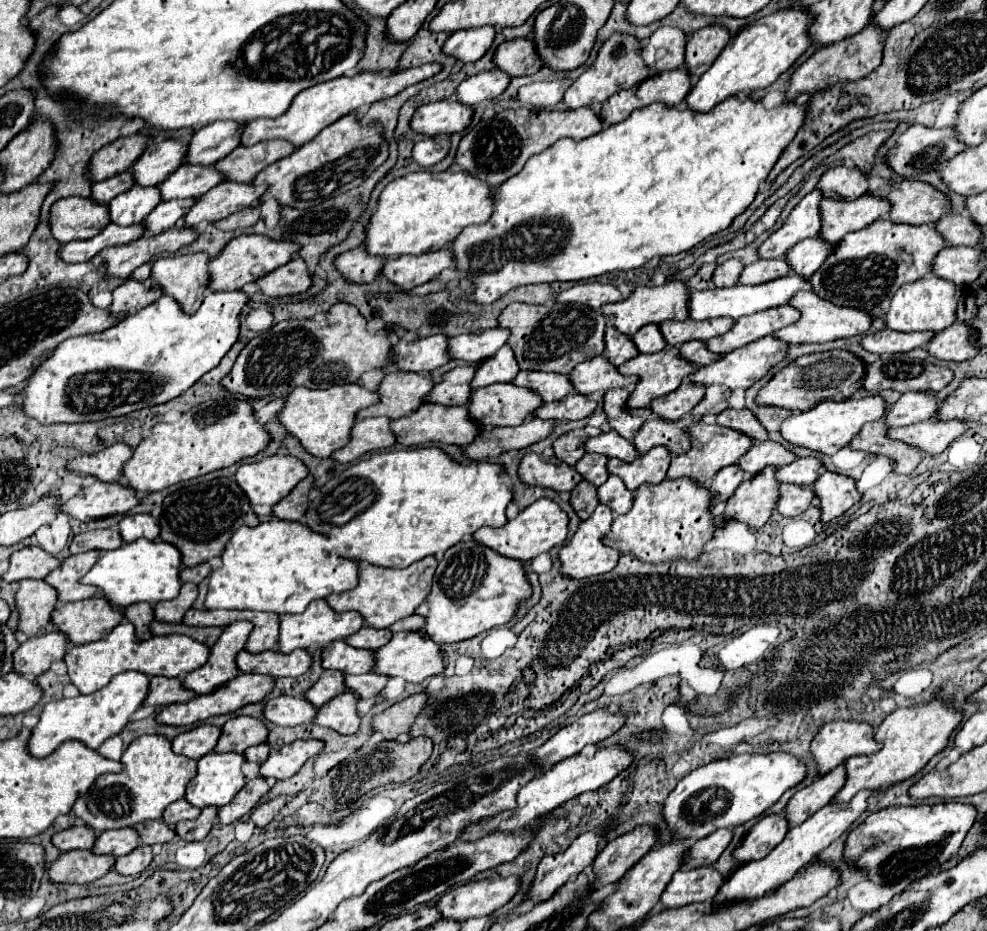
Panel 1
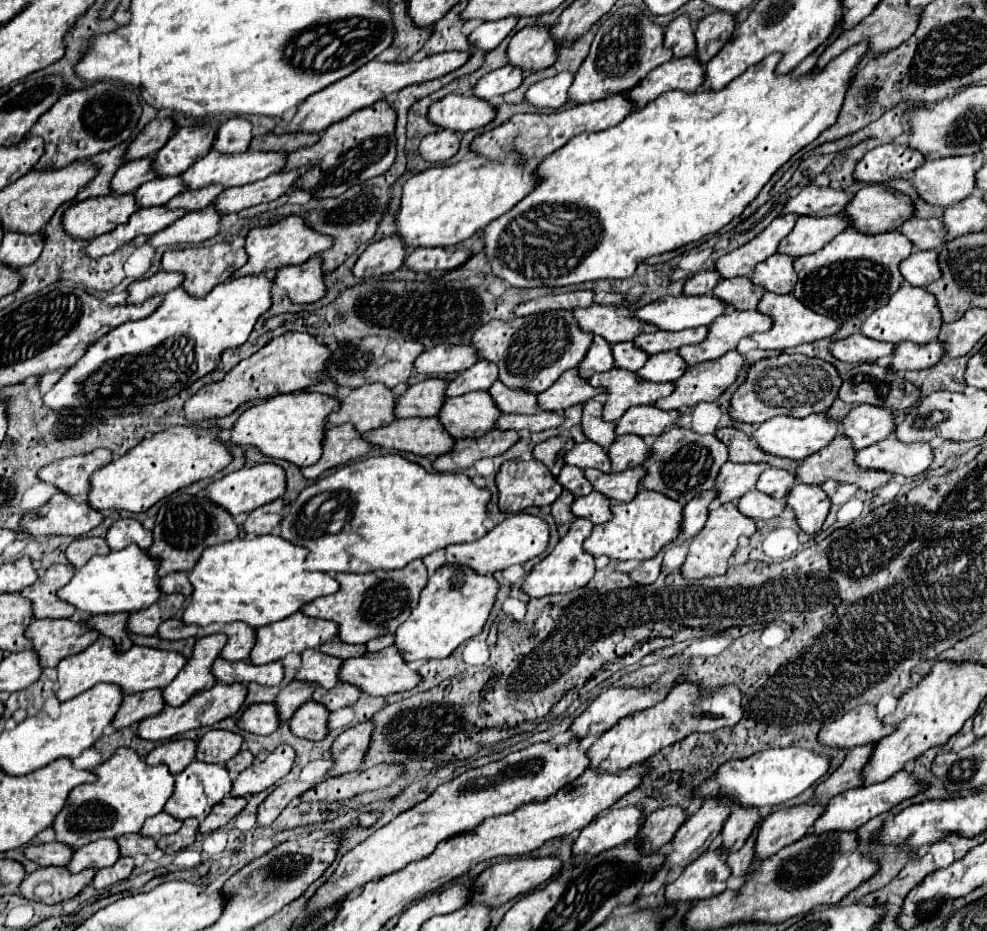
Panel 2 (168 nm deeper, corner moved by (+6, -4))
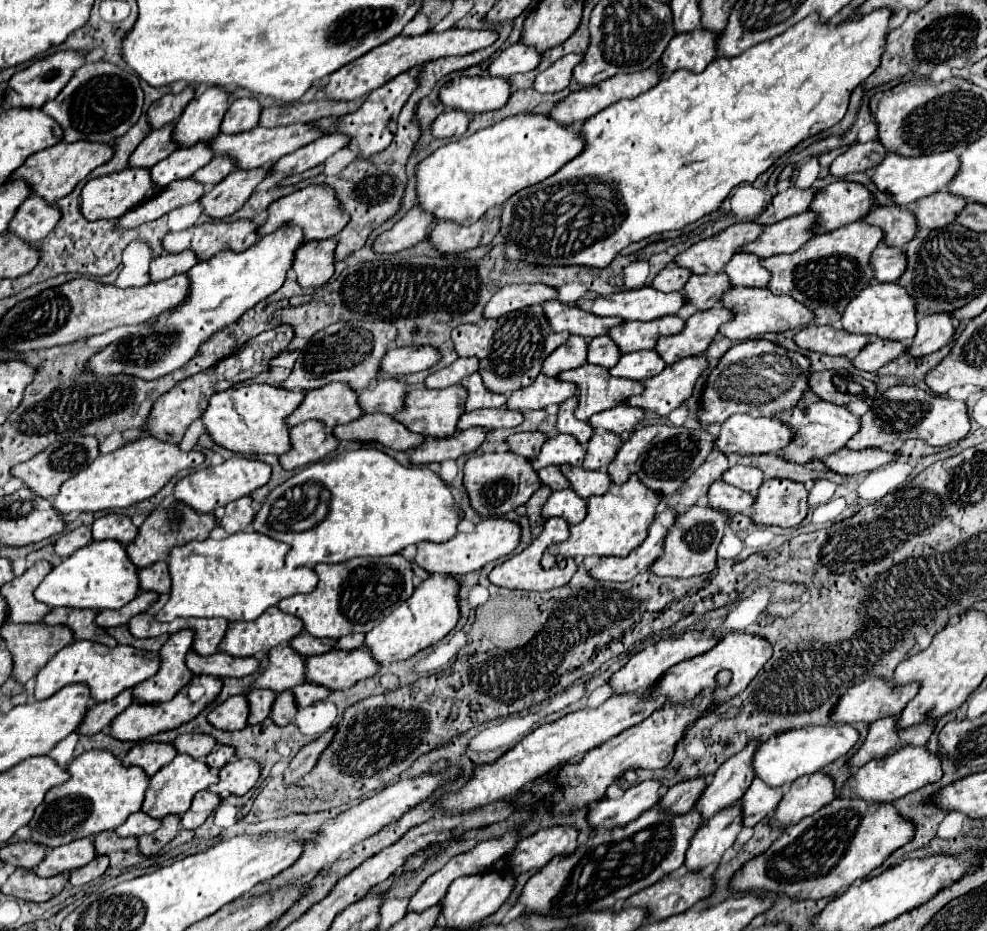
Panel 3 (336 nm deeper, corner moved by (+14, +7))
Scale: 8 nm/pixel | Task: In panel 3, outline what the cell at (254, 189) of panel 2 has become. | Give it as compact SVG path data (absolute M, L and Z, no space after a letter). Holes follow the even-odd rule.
M328 133L324 137L320 137L318 141L304 145L302 149L296 149L294 153L282 157L280 161L276 161L272 165L272 173L288 173L288 175L296 175L302 173L310 167L316 167L320 163L324 163L330 155L334 155L336 151L344 149L350 143L350 137L344 133Z

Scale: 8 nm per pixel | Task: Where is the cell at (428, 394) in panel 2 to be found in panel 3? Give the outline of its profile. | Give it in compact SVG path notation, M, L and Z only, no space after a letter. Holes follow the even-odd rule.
M382 379L372 389L364 389L358 395L358 407L364 409L364 413L388 413L394 415L398 409L402 409L404 395L408 391L408 385L396 379Z

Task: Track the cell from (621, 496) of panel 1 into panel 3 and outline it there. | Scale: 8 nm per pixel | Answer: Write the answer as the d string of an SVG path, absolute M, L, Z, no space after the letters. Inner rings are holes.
M572 489L554 491L548 497L546 505L542 505L542 517L544 519L562 517L562 519L566 519L568 525L582 521L584 515L586 515L586 501L580 499Z

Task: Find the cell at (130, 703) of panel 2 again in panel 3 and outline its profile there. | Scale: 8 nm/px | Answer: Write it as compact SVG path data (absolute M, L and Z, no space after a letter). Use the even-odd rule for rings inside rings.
M132 689L122 691L118 697L104 701L104 703L94 703L90 705L90 709L86 711L86 717L82 719L82 723L78 725L76 733L78 735L96 735L100 733L104 727L108 727L112 723L112 719L122 713L128 705L132 703Z

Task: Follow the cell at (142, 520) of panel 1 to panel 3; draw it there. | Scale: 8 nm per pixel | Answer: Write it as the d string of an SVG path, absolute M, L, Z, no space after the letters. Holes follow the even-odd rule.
M116 513L104 515L104 517L96 519L94 525L92 525L92 537L94 537L94 541L114 539L114 541L118 541L122 545L128 545L136 537L136 531L138 529L132 525L130 517L116 515Z

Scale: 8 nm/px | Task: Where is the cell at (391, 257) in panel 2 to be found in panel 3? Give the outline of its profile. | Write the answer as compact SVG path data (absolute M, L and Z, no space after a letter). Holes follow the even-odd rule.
M414 205L390 231L382 233L374 241L374 251L378 253L398 253L402 249L408 249L420 241L426 239L426 233L430 233L434 225L434 217L430 213L422 213L418 205Z

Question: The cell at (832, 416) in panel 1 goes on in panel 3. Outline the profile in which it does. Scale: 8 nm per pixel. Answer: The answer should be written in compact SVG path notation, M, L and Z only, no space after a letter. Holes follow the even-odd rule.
M734 415L722 423L714 447L724 455L764 455L784 449L790 437L792 431L776 419L754 419L750 415Z

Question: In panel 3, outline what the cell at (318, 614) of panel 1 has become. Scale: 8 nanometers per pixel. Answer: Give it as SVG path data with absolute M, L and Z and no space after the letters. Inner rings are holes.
M278 607L266 609L254 621L230 623L218 649L234 657L252 657L260 651L270 651L280 643L288 643L302 631L298 617L282 613Z

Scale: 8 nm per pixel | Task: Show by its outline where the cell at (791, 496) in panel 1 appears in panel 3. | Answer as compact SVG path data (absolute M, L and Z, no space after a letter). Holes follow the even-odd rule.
M716 481L710 485L706 493L706 505L716 509L716 511L726 511L726 513L742 513L746 515L748 509L752 507L754 497L742 489L736 489L732 485L726 485L724 481Z

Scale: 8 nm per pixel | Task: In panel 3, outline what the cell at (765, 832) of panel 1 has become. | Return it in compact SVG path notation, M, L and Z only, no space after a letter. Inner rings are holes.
M818 771L812 775L798 777L790 789L784 793L784 799L774 811L774 825L792 825L800 819L812 815L834 799L834 781L826 773Z

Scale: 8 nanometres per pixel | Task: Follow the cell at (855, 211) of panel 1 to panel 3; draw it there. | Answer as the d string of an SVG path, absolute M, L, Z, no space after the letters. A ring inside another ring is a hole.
M806 211L798 217L782 219L774 225L768 225L758 239L754 239L750 245L744 245L738 249L738 253L752 253L760 259L780 255L780 253L794 253L800 249L806 239L812 237L812 225L814 225L814 213Z

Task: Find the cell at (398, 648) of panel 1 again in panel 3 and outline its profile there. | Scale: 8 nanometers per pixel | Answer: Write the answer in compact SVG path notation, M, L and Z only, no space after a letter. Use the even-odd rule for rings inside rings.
M366 647L352 651L332 649L324 655L306 657L306 683L322 685L330 691L350 689L354 683L372 677L376 671L378 663Z

